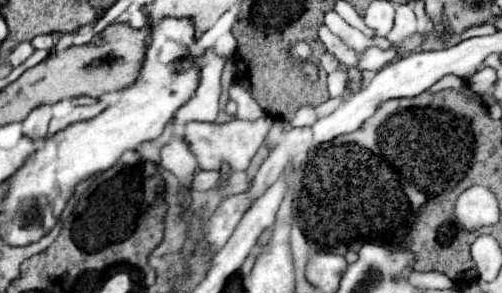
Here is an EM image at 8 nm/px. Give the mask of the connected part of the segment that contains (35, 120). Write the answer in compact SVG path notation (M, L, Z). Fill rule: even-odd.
M42 105L42 107L34 109L34 111L22 121L24 135L30 137L32 141L44 139L44 137L46 137L46 131L48 131L50 117L52 117L52 109L50 109L48 105Z

